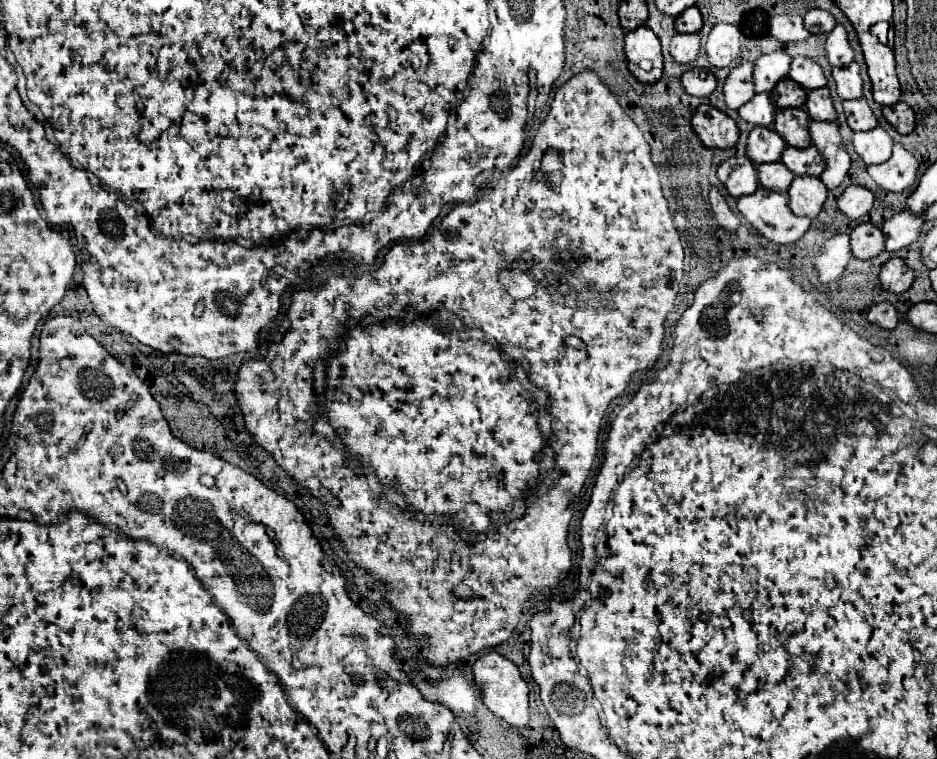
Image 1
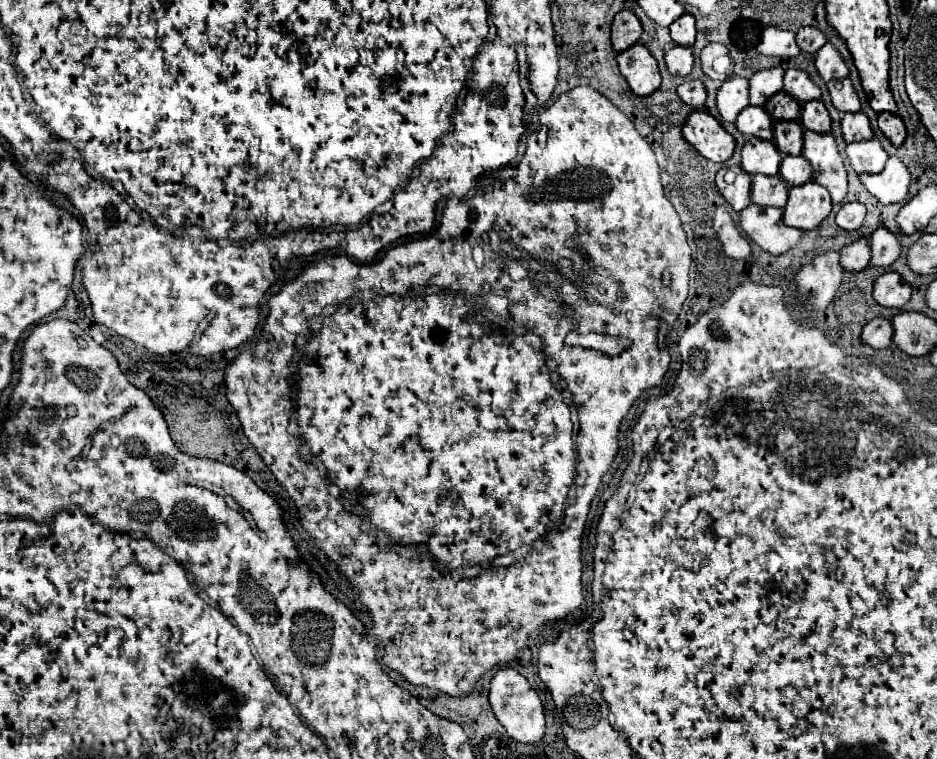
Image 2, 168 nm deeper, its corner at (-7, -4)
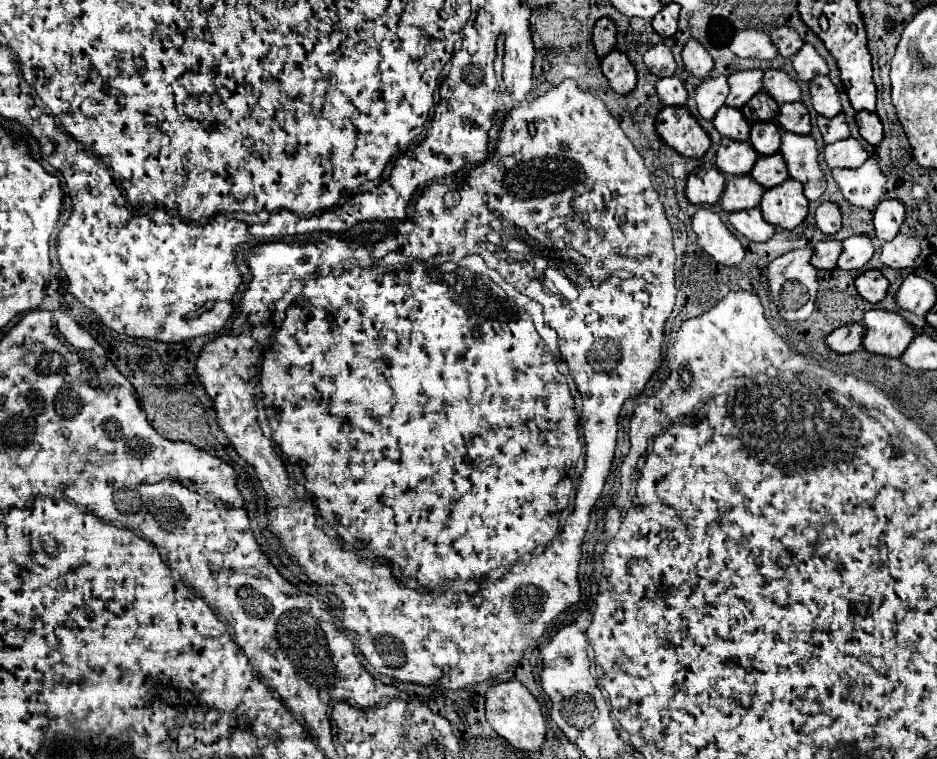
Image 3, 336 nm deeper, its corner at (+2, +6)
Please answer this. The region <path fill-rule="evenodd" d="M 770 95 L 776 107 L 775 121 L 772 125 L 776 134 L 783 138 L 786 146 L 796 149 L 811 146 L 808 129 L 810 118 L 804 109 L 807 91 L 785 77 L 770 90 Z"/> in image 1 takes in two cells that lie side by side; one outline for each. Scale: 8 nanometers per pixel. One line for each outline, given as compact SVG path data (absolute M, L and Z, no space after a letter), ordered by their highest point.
M787 77L770 90L770 95L776 109L804 107L807 99L807 91Z
M804 107L776 109L772 127L783 138L786 146L803 149L812 145L809 122L810 118Z

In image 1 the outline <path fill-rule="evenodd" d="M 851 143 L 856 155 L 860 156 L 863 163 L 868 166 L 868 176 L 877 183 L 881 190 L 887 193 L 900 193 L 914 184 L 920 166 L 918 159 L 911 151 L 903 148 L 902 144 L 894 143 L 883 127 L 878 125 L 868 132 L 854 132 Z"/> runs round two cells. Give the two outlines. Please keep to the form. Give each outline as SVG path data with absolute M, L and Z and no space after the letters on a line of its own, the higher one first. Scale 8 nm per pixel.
M879 125L868 132L854 132L851 143L856 155L867 166L886 162L891 158L894 145L889 133Z
M894 143L891 158L882 164L868 166L868 176L877 183L881 190L887 193L908 190L918 174L918 159L902 144Z

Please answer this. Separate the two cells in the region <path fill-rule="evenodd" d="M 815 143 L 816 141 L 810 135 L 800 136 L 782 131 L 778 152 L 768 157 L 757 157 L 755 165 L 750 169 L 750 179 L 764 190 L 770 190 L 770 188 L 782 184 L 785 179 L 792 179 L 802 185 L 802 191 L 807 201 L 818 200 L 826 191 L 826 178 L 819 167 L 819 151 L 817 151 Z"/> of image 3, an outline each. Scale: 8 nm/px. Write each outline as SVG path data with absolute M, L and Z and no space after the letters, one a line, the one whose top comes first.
M782 131L778 151L786 164L790 179L802 185L807 201L818 200L826 191L826 178L819 167L816 141L810 135L800 136Z
M779 151L768 157L757 157L749 176L758 187L764 190L770 190L785 182L785 179L790 179L789 173L786 172L785 161L782 160Z

